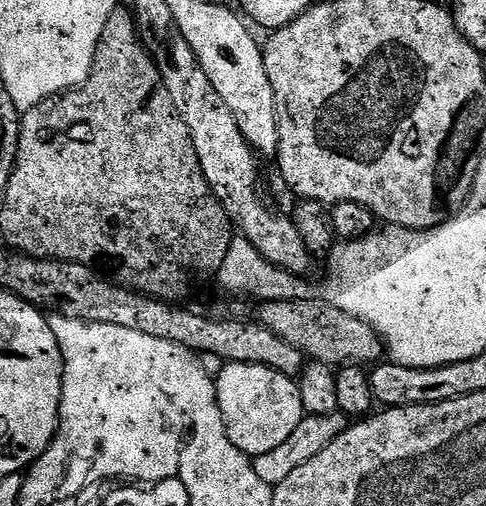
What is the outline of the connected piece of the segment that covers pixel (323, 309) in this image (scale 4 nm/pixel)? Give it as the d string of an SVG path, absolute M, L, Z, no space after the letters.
M309 298L300 301L265 301L257 305L256 319L272 330L272 334L280 334L284 342L296 346L303 357L320 364L331 366L370 366L381 361L384 356L382 339L360 318L352 318L352 314L344 314L344 310L336 310L334 306L321 298Z

